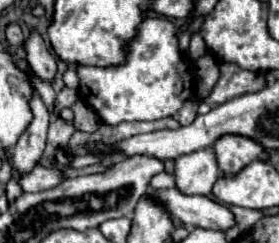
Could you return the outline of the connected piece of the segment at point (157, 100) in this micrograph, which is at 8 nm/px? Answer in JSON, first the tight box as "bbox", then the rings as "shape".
{"bbox":[78,17,194,125],"shape":[[[146,17],[138,25],[134,39],[126,41],[126,61],[122,65],[78,65],[78,79],[80,99],[90,105],[96,115],[108,125],[118,125],[122,121],[156,121],[162,117],[172,117],[188,99],[194,97],[192,65],[178,49],[176,25],[164,17]]]}

